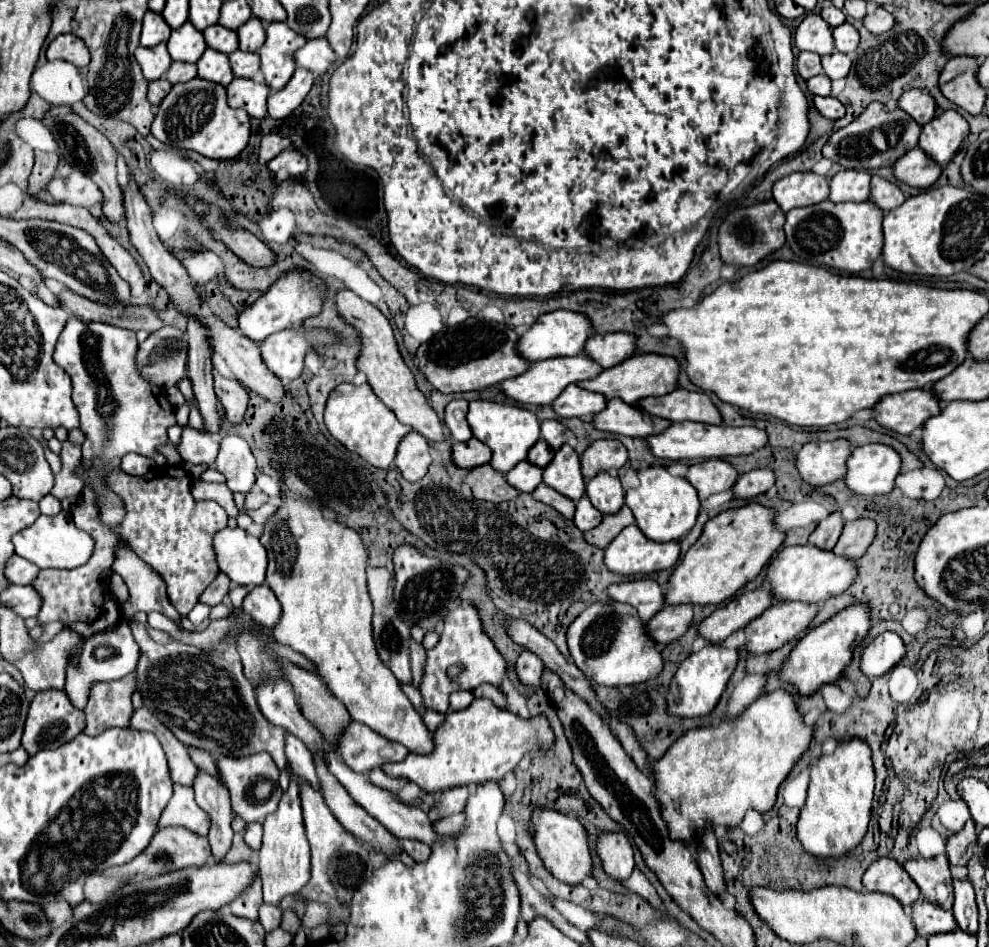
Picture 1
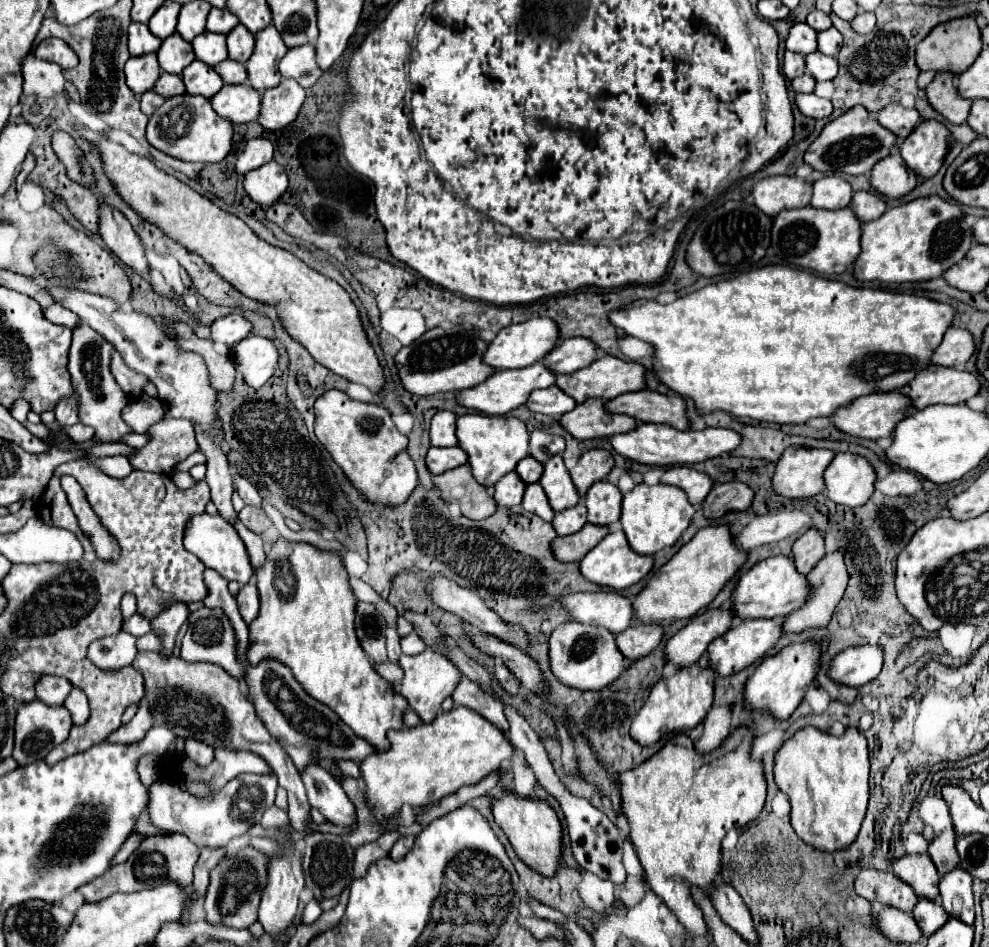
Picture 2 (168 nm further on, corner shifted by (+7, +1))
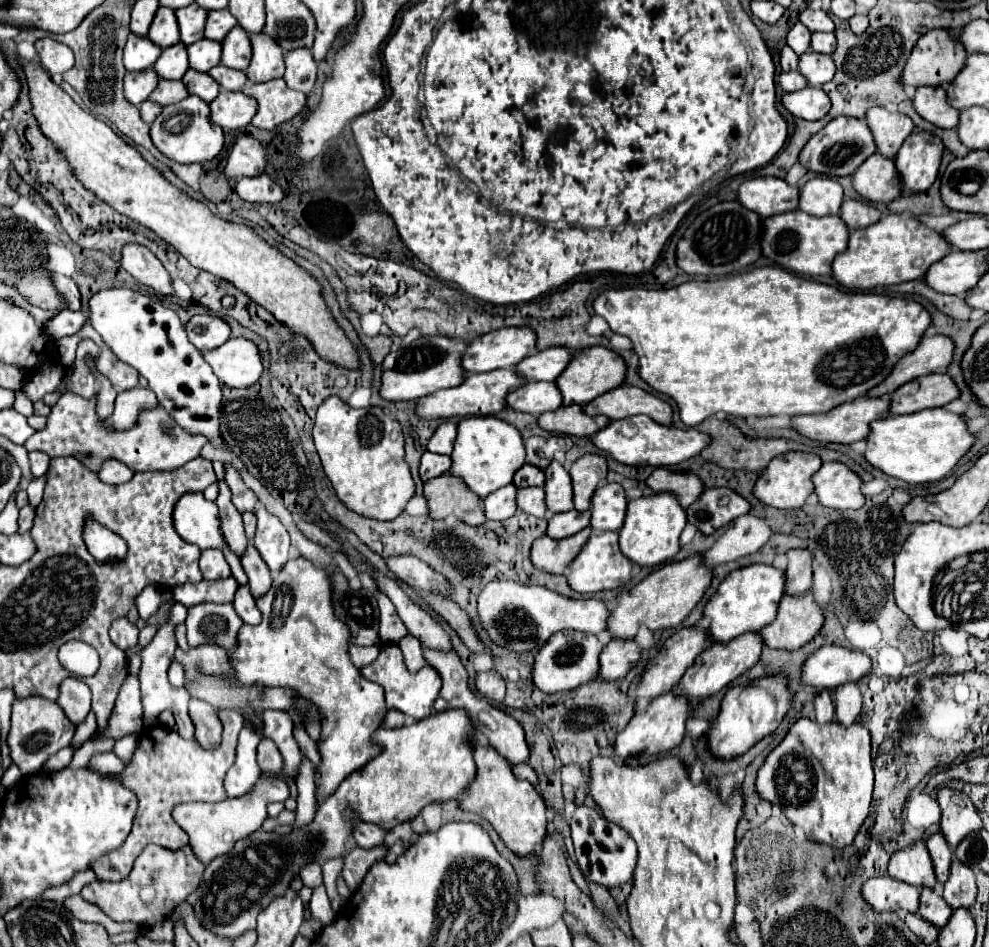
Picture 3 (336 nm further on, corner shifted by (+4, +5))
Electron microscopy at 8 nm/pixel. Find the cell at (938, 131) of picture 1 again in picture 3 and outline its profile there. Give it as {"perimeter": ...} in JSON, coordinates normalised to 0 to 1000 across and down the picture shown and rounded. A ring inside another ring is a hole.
{"perimeter":[[[925,137],[905,165],[905,177],[915,205],[929,205],[941,199],[949,184],[953,150],[947,144]]]}

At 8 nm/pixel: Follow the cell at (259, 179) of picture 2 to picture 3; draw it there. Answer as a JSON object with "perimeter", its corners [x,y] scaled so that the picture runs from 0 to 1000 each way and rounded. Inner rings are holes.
{"perimeter":[[[264,184],[258,188],[244,188],[238,196],[244,211],[254,215],[280,215],[286,209],[286,201],[272,186]]]}

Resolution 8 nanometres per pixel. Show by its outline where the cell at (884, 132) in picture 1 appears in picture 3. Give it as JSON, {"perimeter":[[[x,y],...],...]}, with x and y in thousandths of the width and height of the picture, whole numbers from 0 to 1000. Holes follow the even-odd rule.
{"perimeter":[[[848,122],[840,127],[832,137],[828,137],[808,163],[808,173],[816,180],[832,186],[860,186],[869,173],[873,173],[885,161],[885,150],[881,137],[877,135],[875,127],[865,127],[856,122]]]}

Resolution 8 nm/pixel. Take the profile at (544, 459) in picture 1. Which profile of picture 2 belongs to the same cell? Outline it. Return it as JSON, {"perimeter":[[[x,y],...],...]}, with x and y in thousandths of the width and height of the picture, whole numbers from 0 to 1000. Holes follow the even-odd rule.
{"perimeter":[[[532,482],[530,486],[526,486],[526,490],[522,492],[524,503],[536,511],[536,509],[544,509],[548,503],[548,490],[544,486],[538,486],[538,482]]]}

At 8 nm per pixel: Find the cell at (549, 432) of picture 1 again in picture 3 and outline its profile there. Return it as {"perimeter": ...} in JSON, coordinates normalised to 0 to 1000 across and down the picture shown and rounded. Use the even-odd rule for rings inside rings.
{"perimeter":[[[537,460],[531,465],[531,477],[533,477],[533,490],[551,496],[557,486],[559,479],[563,475],[575,475],[577,473],[577,465],[571,460],[561,460],[561,463],[549,463],[549,460]]]}

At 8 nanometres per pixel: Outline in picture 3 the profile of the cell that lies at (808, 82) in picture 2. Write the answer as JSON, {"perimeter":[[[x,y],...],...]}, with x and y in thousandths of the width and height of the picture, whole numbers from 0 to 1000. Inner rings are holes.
{"perimeter":[[[804,74],[804,76],[790,76],[788,89],[790,89],[790,93],[796,93],[794,97],[804,97],[804,95],[814,93],[816,91],[816,84]]]}

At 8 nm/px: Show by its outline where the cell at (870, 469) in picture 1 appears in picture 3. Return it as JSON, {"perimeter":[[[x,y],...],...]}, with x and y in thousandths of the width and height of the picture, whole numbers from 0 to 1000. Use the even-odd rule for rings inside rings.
{"perimeter":[[[834,488],[822,501],[828,532],[842,539],[865,539],[875,532],[871,522],[871,505],[850,488]]]}

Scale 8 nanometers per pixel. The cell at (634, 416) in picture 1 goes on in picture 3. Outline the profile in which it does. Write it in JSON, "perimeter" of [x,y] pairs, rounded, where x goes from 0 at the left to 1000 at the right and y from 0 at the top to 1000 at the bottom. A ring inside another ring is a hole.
{"perimeter":[[[567,429],[559,435],[549,435],[543,441],[545,452],[561,458],[575,458],[575,460],[600,460],[608,452],[614,450],[612,439],[594,439],[589,437],[587,429]]]}

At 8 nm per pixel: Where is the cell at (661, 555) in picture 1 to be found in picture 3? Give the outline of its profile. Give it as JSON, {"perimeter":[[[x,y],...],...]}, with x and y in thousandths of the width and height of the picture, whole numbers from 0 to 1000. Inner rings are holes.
{"perimeter":[[[602,560],[598,562],[589,581],[581,587],[581,591],[575,598],[573,617],[577,619],[577,623],[585,627],[600,627],[606,623],[624,623],[636,615],[640,596],[628,585],[624,570],[626,570],[624,562],[610,562],[610,564]]]}

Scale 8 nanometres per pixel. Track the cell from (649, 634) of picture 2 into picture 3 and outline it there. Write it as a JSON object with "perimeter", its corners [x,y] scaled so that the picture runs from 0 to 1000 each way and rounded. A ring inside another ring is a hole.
{"perimeter":[[[618,676],[606,691],[606,718],[630,716],[646,697],[646,682],[640,676]]]}

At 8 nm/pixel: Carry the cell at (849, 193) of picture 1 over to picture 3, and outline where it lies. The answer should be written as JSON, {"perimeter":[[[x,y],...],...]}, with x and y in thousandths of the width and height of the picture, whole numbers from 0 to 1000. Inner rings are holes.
{"perimeter":[[[842,188],[818,190],[808,201],[808,222],[820,228],[848,226],[852,213],[852,199]]]}

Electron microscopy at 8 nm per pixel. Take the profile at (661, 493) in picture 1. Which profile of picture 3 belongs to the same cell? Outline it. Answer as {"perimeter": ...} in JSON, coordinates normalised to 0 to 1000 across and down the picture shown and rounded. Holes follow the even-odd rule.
{"perimeter":[[[658,522],[638,528],[634,534],[634,547],[626,560],[626,579],[632,589],[644,598],[668,598],[687,583],[687,564],[693,558],[693,539],[685,532],[683,524]]]}

